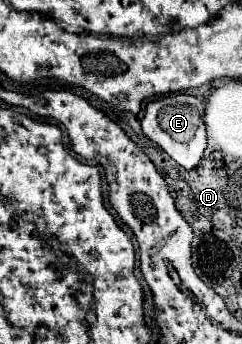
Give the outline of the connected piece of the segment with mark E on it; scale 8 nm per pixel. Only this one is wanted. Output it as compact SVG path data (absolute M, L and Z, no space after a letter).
M171 94L161 100L153 100L145 108L145 116L141 120L143 134L159 144L179 166L191 170L199 164L205 148L205 124L203 124L203 102L191 94Z

